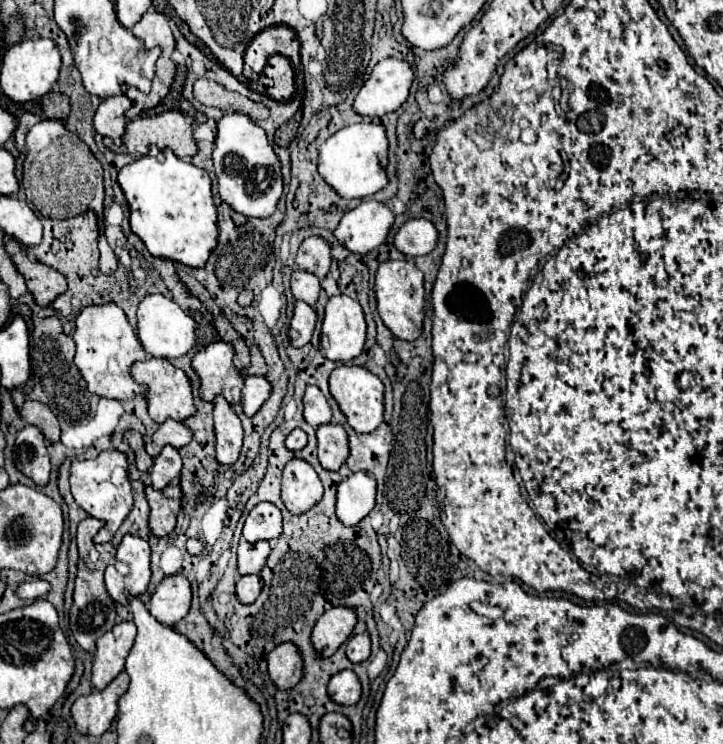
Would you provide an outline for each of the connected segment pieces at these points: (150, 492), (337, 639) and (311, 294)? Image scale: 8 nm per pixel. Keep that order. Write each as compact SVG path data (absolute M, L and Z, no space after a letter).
M146 486L146 500L150 506L150 516L148 516L150 532L154 536L168 536L176 526L176 516L180 512L180 498L164 496L152 486Z
M330 608L330 612L324 612L310 636L310 642L318 656L328 658L332 656L338 646L348 640L350 632L356 626L356 612L352 608Z
M294 270L290 286L292 286L294 300L302 300L302 302L306 302L310 306L316 304L318 294L320 294L320 278L310 276L310 272Z

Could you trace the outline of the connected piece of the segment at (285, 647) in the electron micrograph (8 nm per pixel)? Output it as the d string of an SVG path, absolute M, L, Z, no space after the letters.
M280 644L268 654L268 676L278 690L290 690L300 682L302 656L294 644Z

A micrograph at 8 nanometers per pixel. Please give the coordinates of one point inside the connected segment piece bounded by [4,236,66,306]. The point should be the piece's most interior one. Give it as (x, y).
(43, 283)

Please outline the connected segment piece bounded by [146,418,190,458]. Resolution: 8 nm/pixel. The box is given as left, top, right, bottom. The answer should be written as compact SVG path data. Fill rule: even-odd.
M166 420L158 426L158 430L150 436L150 440L146 442L146 452L154 458L166 444L174 446L174 448L182 448L190 442L190 428L186 428L184 422L178 420Z

